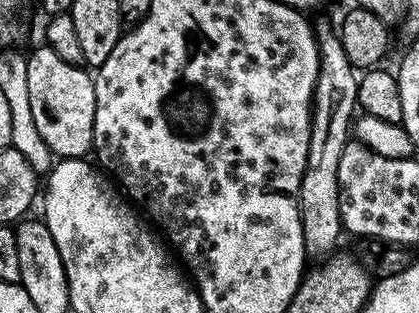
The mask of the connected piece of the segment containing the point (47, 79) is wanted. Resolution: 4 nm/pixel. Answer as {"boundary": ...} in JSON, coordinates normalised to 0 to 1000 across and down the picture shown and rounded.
{"boundary":[[[110,141],[62,179],[64,268],[86,415],[136,508],[203,508],[222,476],[227,278],[210,217],[158,201]]]}

